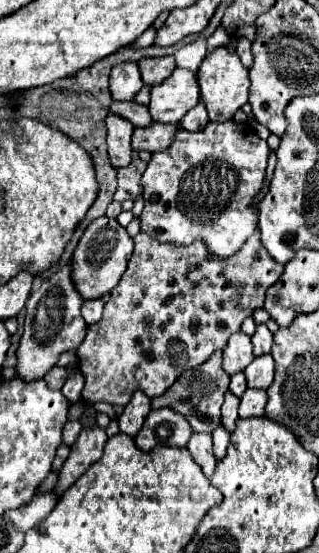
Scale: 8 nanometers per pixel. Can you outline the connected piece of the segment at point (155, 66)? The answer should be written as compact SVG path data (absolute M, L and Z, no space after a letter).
M173 55L167 57L145 57L139 61L139 69L141 69L141 77L145 85L155 85L161 83L163 79L167 79L173 69L175 69L175 59Z

